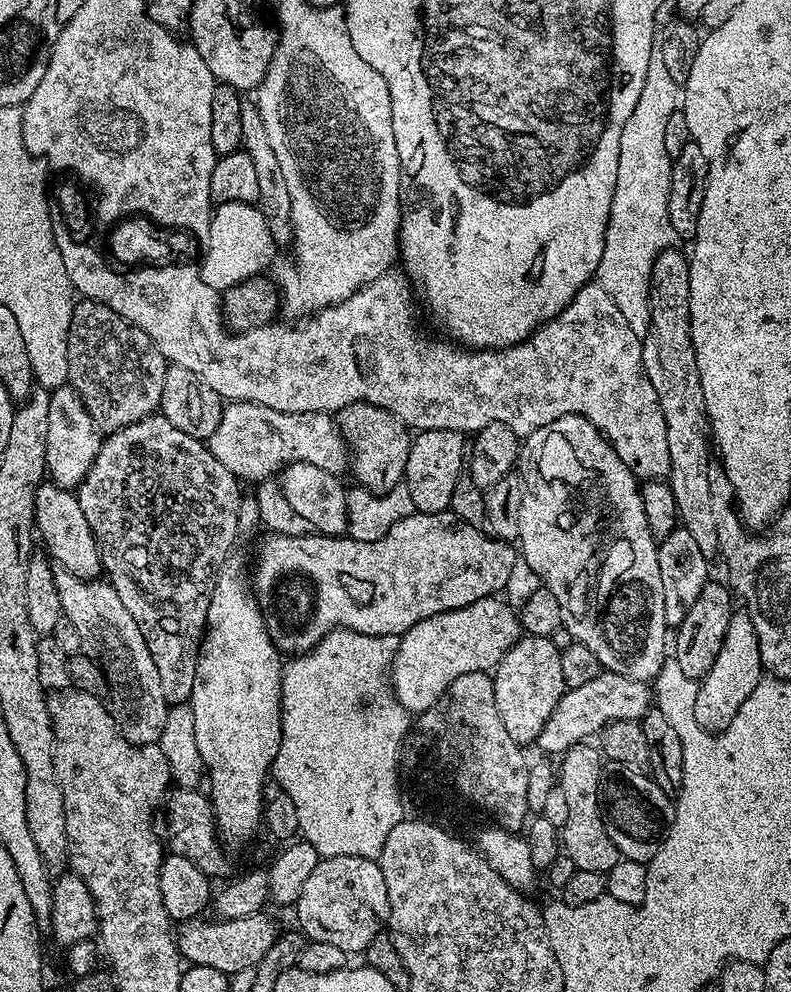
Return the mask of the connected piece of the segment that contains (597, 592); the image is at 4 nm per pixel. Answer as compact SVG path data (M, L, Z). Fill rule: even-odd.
M563 416L550 426L542 426L534 430L523 441L518 457L518 475L522 486L522 514L520 515L520 534L518 548L522 557L530 564L534 574L540 579L541 585L558 598L558 606L562 606L562 618L564 628L569 632L571 639L578 644L590 646L598 658L601 669L613 672L619 676L625 676L631 680L655 681L660 667L664 665L666 653L664 653L664 632L669 631L668 624L664 620L664 599L662 598L662 574L658 574L658 544L652 539L650 530L646 526L646 510L642 510L642 498L640 497L640 484L638 478L618 458L607 438L605 438L589 420L581 416Z

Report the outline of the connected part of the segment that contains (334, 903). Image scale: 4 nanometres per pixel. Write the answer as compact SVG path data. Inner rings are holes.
M325 856L314 866L310 878L302 885L302 894L298 894L294 905L299 931L308 940L314 942L331 942L346 950L349 954L363 953L364 949L374 942L380 932L385 931L390 914L390 898L386 894L386 878L382 878L382 870L375 860L354 858L353 856Z

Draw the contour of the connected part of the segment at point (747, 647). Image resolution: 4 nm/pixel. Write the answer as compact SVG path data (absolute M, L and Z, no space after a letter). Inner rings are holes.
M733 614L730 618L730 626L726 630L726 638L722 650L718 650L718 658L714 658L714 666L710 670L710 674L706 674L704 679L699 681L698 690L695 689L694 695L694 718L698 722L698 726L702 726L704 731L713 734L723 732L729 728L734 722L734 714L738 714L738 710L742 706L742 702L746 702L746 698L752 696L755 688L760 687L762 679L762 665L760 663L760 651L758 650L758 638L754 634L754 626L750 622L750 618L746 614Z

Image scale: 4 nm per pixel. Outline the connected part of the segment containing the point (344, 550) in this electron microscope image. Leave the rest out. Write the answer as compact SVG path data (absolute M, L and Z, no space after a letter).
M451 510L434 514L415 511L402 518L402 522L394 522L382 539L353 538L348 534L266 536L256 552L256 573L251 573L250 587L257 604L266 609L270 638L284 654L309 652L333 628L400 638L424 618L503 593L511 564L518 554L509 541L497 540L487 531L462 522Z

